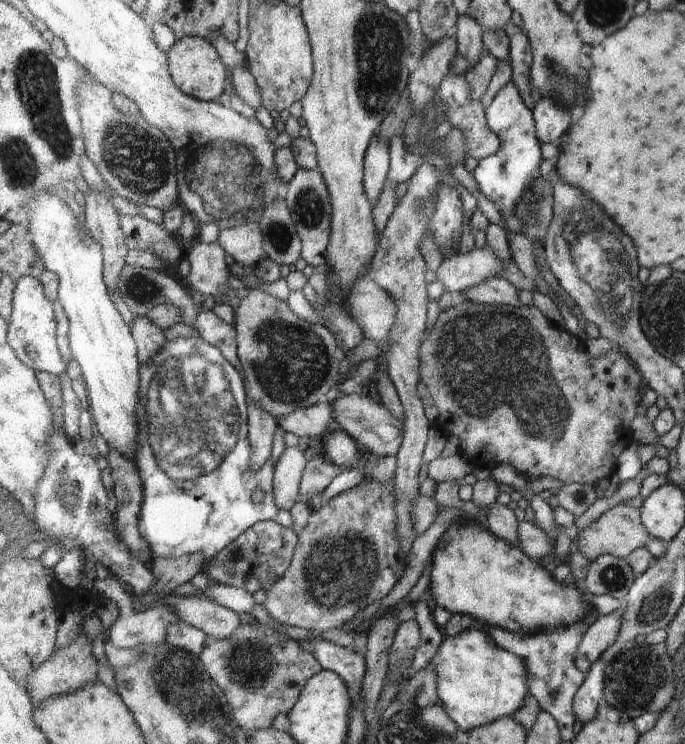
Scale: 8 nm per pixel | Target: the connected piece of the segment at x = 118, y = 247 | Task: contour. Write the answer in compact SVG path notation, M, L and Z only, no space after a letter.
M103 193L85 195L85 231L102 245L105 255L105 283L118 290L130 248L120 225L120 216Z

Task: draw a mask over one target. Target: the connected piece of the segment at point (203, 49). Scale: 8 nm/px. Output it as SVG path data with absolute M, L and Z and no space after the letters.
M187 36L177 40L168 52L169 71L172 73L177 87L191 97L216 102L216 98L224 92L224 80L226 80L226 70L224 70L218 55L217 49L208 39L199 36Z

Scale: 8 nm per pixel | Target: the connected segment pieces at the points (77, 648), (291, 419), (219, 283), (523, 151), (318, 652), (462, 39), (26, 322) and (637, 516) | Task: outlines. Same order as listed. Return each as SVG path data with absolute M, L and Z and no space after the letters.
M76 636L74 641L68 646L59 648L58 652L53 652L52 658L46 660L42 666L34 670L30 679L29 693L34 705L40 704L47 698L75 691L84 686L84 683L98 679L97 659L92 654L92 643L86 636Z
M323 400L312 406L297 409L284 418L280 417L277 424L285 432L292 432L296 436L318 438L318 436L326 434L328 428L335 426L333 418L330 404Z
M197 239L185 246L184 258L189 260L191 268L186 280L195 292L201 292L208 296L213 295L217 299L225 292L229 287L227 278L230 276L225 255L225 250L217 240L207 243Z
M512 80L501 88L490 105L485 110L485 117L488 126L498 135L501 142L501 147L498 152L493 154L484 155L482 160L478 161L476 168L473 171L474 178L476 179L479 190L494 202L495 206L500 210L500 212L513 211L514 205L524 188L530 181L533 181L536 177L540 175L540 162L543 159L540 152L540 144L537 134L534 134L534 121L532 120L532 112L524 106L522 98L520 98L520 93L518 93L518 88Z
M319 638L312 640L314 656L321 660L322 668L338 673L346 685L349 685L350 696L362 692L363 678L366 670L362 653L348 647L336 646Z
M467 14L458 15L453 31L457 44L457 52L460 55L464 55L475 65L482 52L482 47L484 47L481 26Z
M26 275L17 281L13 304L13 318L9 324L9 341L18 356L33 370L45 370L51 375L64 372L64 358L58 350L56 337L56 316L54 304L45 295L41 282Z
M625 502L610 508L599 518L584 529L579 529L578 540L573 543L577 549L590 561L596 560L600 555L612 555L626 558L638 547L646 546L646 542L652 538L645 525L641 521L641 509L632 507Z

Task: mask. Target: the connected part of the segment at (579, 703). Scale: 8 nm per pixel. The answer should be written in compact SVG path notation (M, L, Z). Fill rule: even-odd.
M600 659L591 667L589 673L585 675L584 686L577 691L573 700L573 711L582 726L594 720L597 710L604 701L603 696L603 672Z

